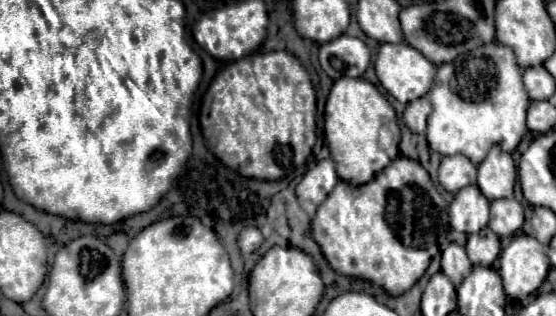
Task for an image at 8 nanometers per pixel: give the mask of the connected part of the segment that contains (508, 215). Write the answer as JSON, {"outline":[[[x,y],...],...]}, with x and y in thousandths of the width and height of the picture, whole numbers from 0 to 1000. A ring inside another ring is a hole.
{"outline":[[[901,630],[883,642],[883,693],[879,725],[887,725],[897,750],[923,744],[941,712],[941,655],[926,630]]]}

